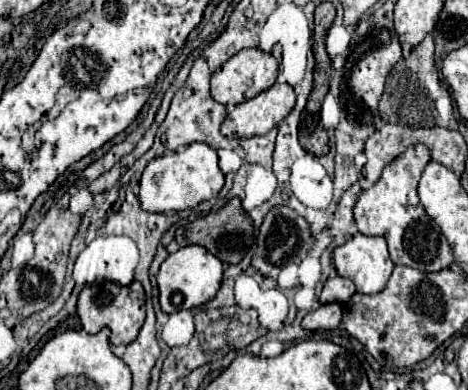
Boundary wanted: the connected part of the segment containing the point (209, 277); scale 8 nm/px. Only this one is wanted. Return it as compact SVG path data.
M188 245L168 255L158 273L162 311L176 313L212 301L222 285L222 273L224 273L222 261L218 261L218 257L214 257L208 249L202 249L202 245Z

